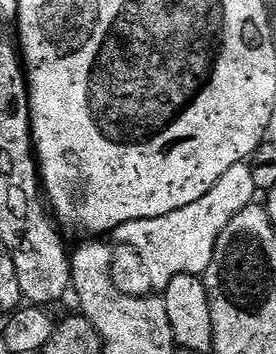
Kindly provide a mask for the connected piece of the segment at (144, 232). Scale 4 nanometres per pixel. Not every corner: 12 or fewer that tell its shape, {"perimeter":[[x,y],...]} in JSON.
{"perimeter":[[251,164],[158,219],[114,231],[145,290],[202,275],[226,223],[257,200]]}

